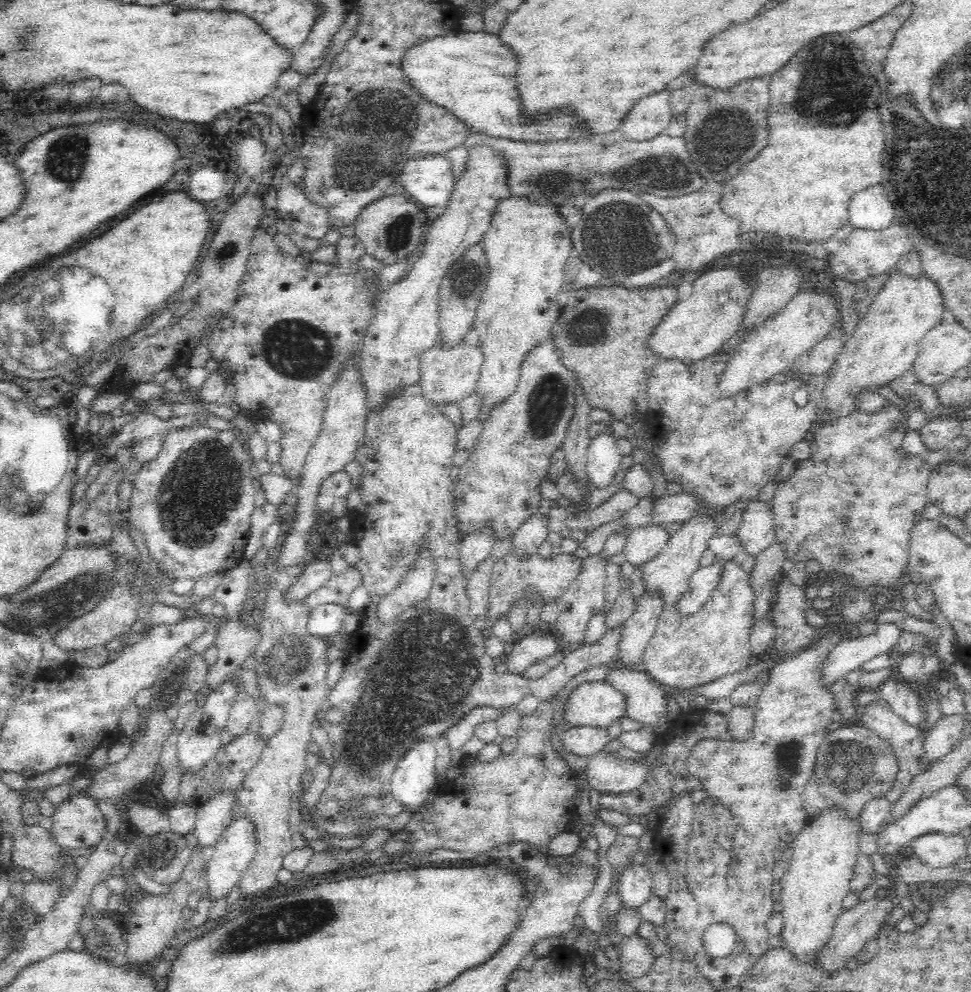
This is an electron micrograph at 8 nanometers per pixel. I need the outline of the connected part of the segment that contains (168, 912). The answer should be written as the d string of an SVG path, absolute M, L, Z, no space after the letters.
M196 847L191 852L190 860L186 865L184 874L168 895L145 894L138 904L132 904L130 913L125 917L126 923L126 949L121 966L141 973L153 960L156 960L162 950L168 946L169 940L176 934L183 921L183 912L187 908L187 897L203 883L203 871L205 870L207 855L202 848Z

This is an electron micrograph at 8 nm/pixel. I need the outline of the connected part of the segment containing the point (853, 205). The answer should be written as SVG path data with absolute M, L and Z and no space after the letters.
M882 185L855 192L849 202L849 222L854 230L878 231L892 224L894 205Z

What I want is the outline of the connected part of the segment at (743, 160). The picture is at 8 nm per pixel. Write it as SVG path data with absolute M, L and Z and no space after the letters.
M765 78L748 79L728 90L692 90L682 138L690 160L688 165L694 164L702 182L724 184L768 146L769 104L769 82Z

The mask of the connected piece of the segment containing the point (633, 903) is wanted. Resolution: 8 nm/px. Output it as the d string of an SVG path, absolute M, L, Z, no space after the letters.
M632 865L625 868L618 887L620 905L637 910L648 900L651 895L652 881L648 871L642 865Z

